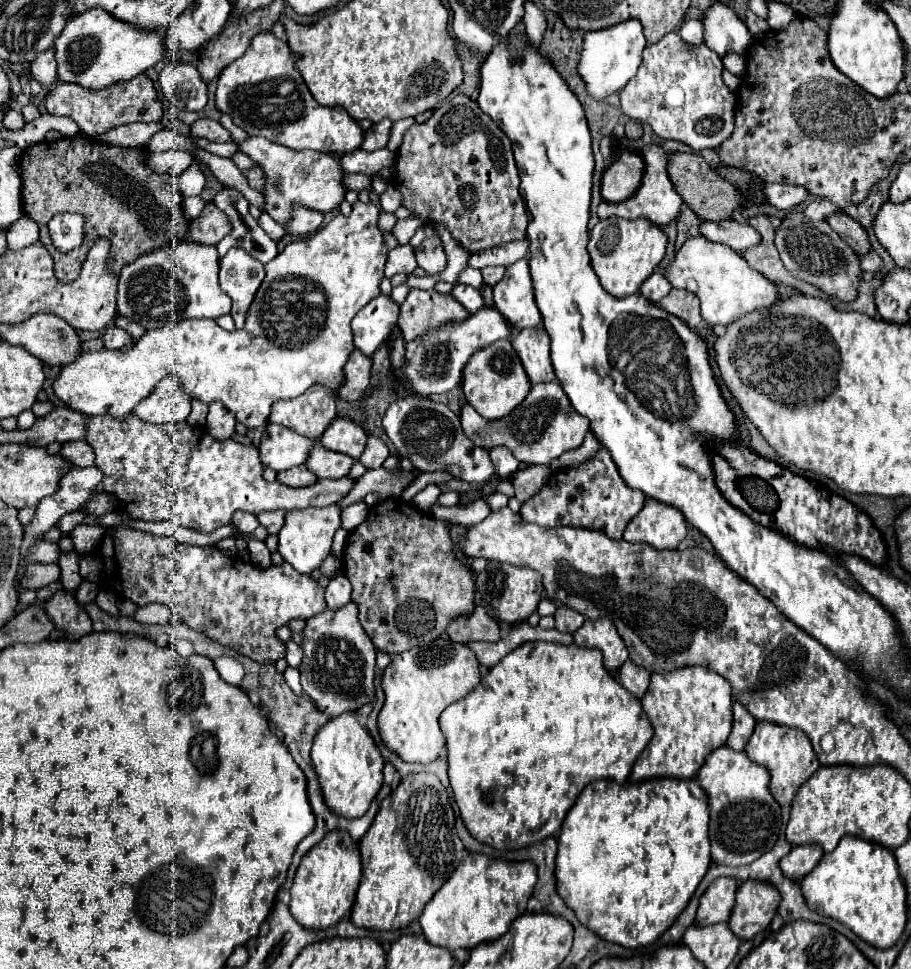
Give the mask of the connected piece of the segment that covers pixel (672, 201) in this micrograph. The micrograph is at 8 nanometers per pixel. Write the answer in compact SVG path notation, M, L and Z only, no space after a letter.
M644 146L642 148L642 158L646 162L644 166L644 178L642 178L642 184L640 188L634 192L634 196L624 202L618 202L618 204L610 204L610 202L602 202L598 206L598 216L600 218L610 218L610 216L620 216L620 218L626 218L626 220L636 220L636 218L646 218L658 226L664 226L664 224L670 224L670 220L676 220L676 216L680 214L680 208L682 208L682 198L678 196L678 192L674 192L672 188L672 182L668 178L668 172L666 172L666 164L668 164L668 152L662 150L662 148L656 148L656 146Z

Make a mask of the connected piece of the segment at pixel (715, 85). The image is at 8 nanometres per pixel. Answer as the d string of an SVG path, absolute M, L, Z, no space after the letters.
M678 32L666 34L660 42L650 44L644 50L644 60L636 72L636 76L626 84L620 92L622 112L634 120L646 122L652 126L654 134L664 140L680 140L688 144L692 150L718 148L734 130L734 106L736 96L722 82L722 60L708 46L692 46L680 38Z

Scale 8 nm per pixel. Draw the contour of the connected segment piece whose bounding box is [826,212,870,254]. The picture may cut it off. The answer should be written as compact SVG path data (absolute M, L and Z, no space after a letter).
M834 212L826 216L826 222L834 228L834 232L838 232L838 236L842 236L842 240L846 240L846 244L850 244L850 248L854 248L856 254L870 252L868 234L858 220L850 218L846 212Z

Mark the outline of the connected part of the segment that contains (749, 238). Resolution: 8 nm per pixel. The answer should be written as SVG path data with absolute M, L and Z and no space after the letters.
M700 220L700 232L704 238L726 244L736 252L742 252L760 242L760 236L754 228L750 228L748 224L738 224L734 220L720 220L720 222Z

